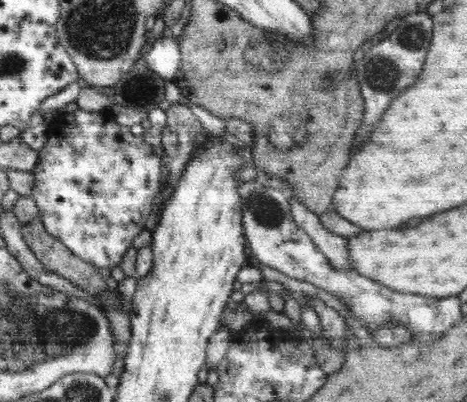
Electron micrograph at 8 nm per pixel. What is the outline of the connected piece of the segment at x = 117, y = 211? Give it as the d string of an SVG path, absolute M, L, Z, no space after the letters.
M78 109L67 117L64 123L52 125L51 132L47 133L47 143L43 149L39 150L40 160L35 164L35 167L30 171L34 177L33 189L31 192L32 198L35 200L38 207L38 216L47 230L47 233L56 237L61 243L64 243L72 253L81 260L93 264L96 268L105 267L112 269L119 266L125 253L131 247L133 239L145 229L145 221L149 217L153 198L160 189L161 173L163 162L161 156L153 151L153 146L147 144L143 136L135 136L129 130L129 127L119 125L110 113L101 113L99 111L84 111Z

